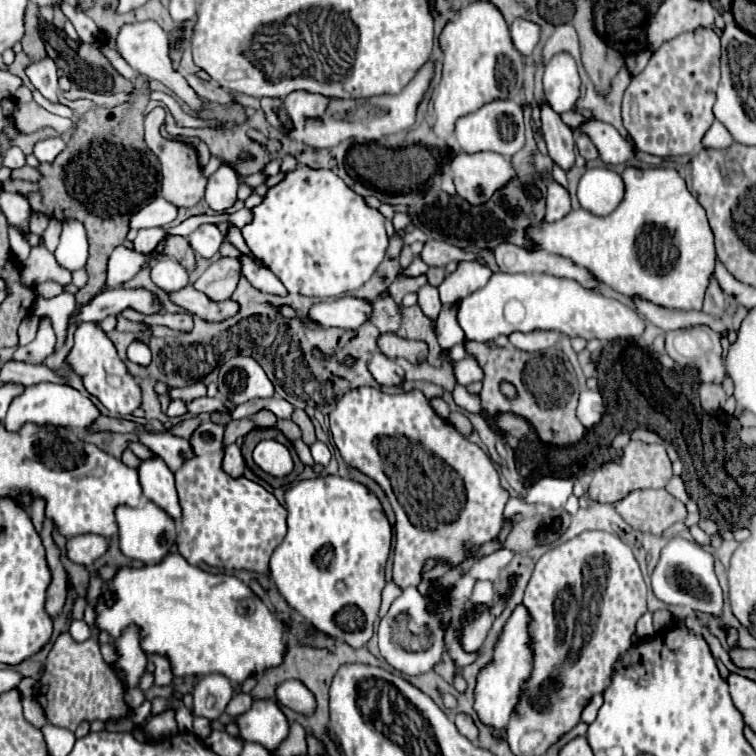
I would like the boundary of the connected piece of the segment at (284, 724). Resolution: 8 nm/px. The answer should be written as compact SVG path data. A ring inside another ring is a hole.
M255 700L253 706L237 718L237 728L241 740L257 742L269 752L275 752L289 736L289 722L273 700Z

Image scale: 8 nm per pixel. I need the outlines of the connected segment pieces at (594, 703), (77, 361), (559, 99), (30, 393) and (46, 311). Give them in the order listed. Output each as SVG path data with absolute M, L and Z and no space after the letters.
M599 694L599 696L593 696L591 702L585 706L585 710L583 710L583 714L581 714L581 720L583 720L585 724L591 724L591 722L597 718L597 710L601 708L601 702L603 702L603 696Z
M85 322L77 328L75 344L65 360L67 360L65 364L71 368L71 372L81 378L83 388L89 392L89 396L97 398L109 410L111 416L123 418L141 406L139 382L135 380L135 376L131 376L127 372L125 364L117 356L113 342L107 338L107 334L97 324Z
M565 52L555 54L545 66L545 74L543 74L547 104L557 114L573 110L579 100L579 86L581 80L579 80L575 60Z
M41 382L33 386L25 386L23 394L13 398L7 416L3 420L5 430L17 432L21 430L23 424L37 424L37 426L63 426L63 428L73 428L73 430L85 430L93 424L93 420L99 416L99 410L91 402L89 396L65 386L65 384L53 384L53 382Z
M71 292L59 294L51 300L37 296L37 300L33 304L33 312L37 316L49 316L53 322L53 330L57 334L57 342L55 342L53 352L59 352L67 340L67 328L69 328L69 318L73 316L73 310L77 310L77 302Z

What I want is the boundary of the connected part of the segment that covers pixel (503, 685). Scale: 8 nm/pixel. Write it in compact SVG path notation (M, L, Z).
M519 604L509 620L505 622L495 648L493 658L489 664L485 664L477 674L477 684L473 690L473 710L477 714L477 720L493 730L495 738L505 738L505 728L509 722L509 716L515 712L517 702L523 692L523 682L531 678L533 672L533 648L531 648L531 634L529 634L529 612L523 604Z

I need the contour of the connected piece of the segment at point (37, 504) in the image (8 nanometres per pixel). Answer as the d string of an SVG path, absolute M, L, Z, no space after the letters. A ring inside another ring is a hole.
M41 499L34 501L29 508L29 513L35 530L37 530L37 533L40 536L45 520L45 502Z

